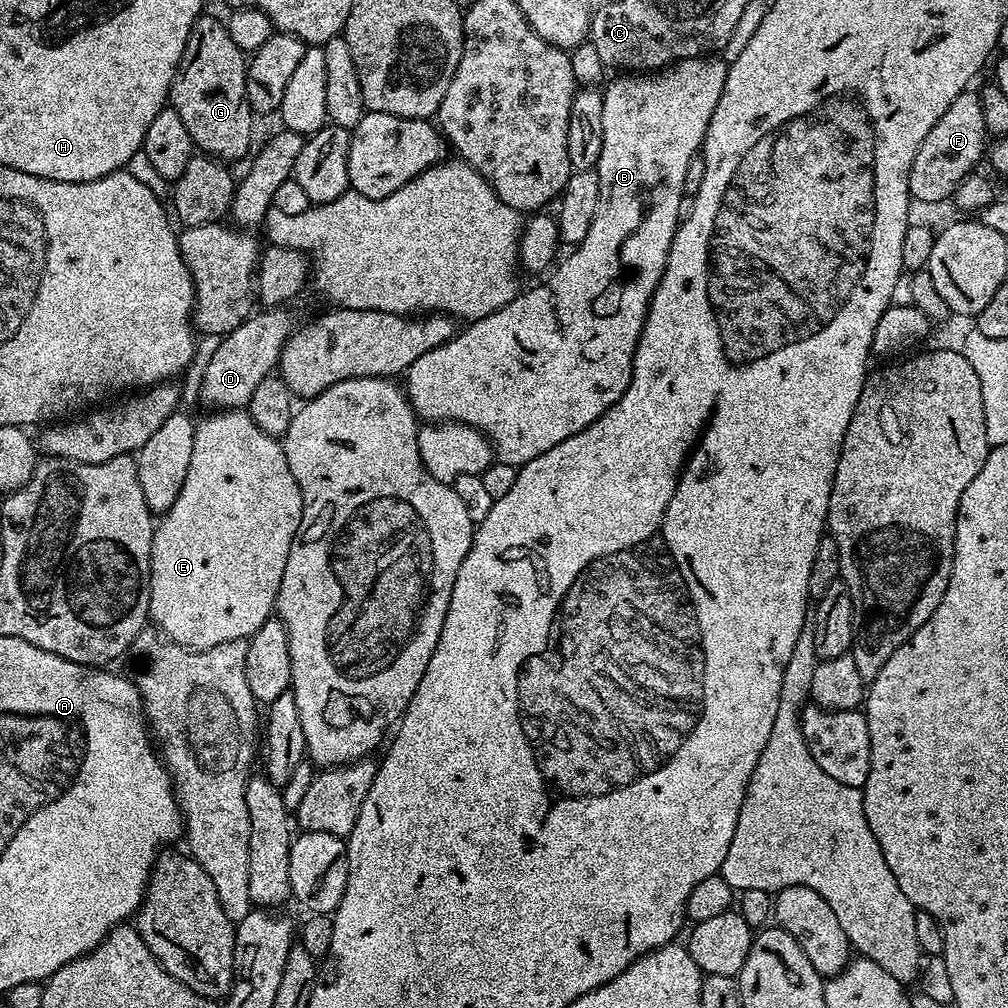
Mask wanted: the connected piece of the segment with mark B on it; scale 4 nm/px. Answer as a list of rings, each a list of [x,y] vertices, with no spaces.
[[[709,54],[705,57],[695,56],[689,60],[677,60],[675,64],[670,64],[663,70],[653,71],[651,74],[620,74],[617,75],[620,76],[617,80],[607,81],[609,84],[608,88],[603,89],[604,101],[602,102],[602,126],[604,127],[602,154],[595,166],[600,197],[598,210],[594,214],[594,222],[590,222],[590,231],[586,233],[586,238],[582,238],[580,245],[569,251],[572,253],[564,261],[561,259],[555,265],[556,273],[549,278],[548,284],[540,284],[529,292],[521,291],[505,308],[494,310],[494,314],[481,320],[471,321],[467,326],[461,327],[451,340],[447,340],[434,350],[426,350],[426,354],[422,354],[422,358],[418,358],[418,362],[414,362],[408,368],[406,373],[408,403],[421,421],[468,424],[471,428],[477,428],[479,432],[487,436],[495,459],[499,463],[501,460],[502,463],[509,464],[512,470],[516,470],[521,464],[538,458],[538,454],[546,454],[546,450],[558,446],[558,442],[566,442],[566,438],[586,430],[590,422],[594,422],[603,412],[610,410],[610,406],[619,402],[622,394],[626,394],[630,386],[634,350],[638,346],[638,338],[642,334],[648,317],[652,295],[668,265],[668,251],[672,249],[674,234],[680,227],[678,204],[686,194],[684,190],[686,166],[690,166],[690,162],[701,151],[704,135],[712,121],[714,106],[718,106],[718,98],[726,86],[727,73],[728,64],[723,59]]]

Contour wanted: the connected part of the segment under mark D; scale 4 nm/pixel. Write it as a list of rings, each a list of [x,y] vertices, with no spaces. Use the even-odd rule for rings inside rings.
[[[272,306],[249,316],[246,323],[238,326],[219,341],[212,352],[204,377],[200,380],[200,392],[208,399],[209,409],[240,410],[248,405],[258,382],[277,371],[280,351],[294,331],[294,323],[280,306]],[[264,311],[264,312],[260,312]]]

